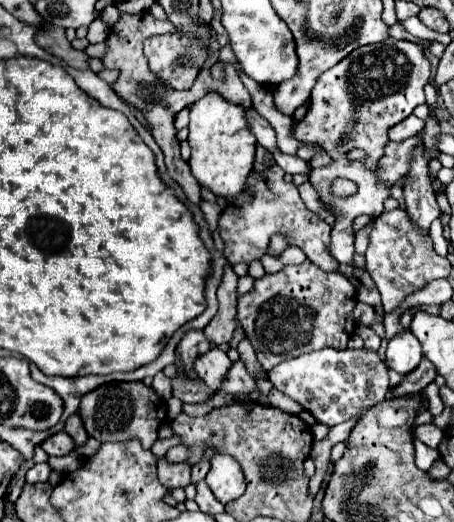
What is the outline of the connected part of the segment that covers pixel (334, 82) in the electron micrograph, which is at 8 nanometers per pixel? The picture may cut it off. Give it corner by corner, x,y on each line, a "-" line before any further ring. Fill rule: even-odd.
388,37
386,41
380,43
372,43
368,47
358,47
356,51
352,51
348,57
344,57
336,67
328,69
324,75
320,75
320,79
316,81
314,89
312,89
312,101
310,101
310,109
304,115
302,121
296,123
294,127
294,137
298,141
316,141
316,143
324,143
324,149
328,151
328,155
332,157
332,163
328,167
320,167
310,171
310,183
314,185
314,189
320,193
320,197
334,205
340,203
340,207
336,207
336,211
340,211
342,215
336,217
336,225
332,229
332,243
330,243
330,253
338,263
346,263
352,265
354,263
354,243
352,243
352,221
358,215
368,215
368,217
378,217
382,213
382,205
384,199
390,197
390,191
384,183
378,181
378,177
374,175
376,171
376,163
378,159
384,155
384,147
388,145
388,129
394,127
396,123
400,123
402,119
406,119
416,105
426,103
424,99
424,85
430,83
430,61
426,59
424,51
420,45
412,43
412,41
404,41
404,39
394,39
-
360,147
368,153
366,159
362,161
348,161
346,159
346,151
-
338,177
346,177
350,181
356,183
358,191
350,197
336,197
332,199
332,181

